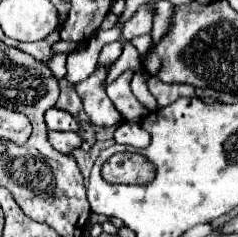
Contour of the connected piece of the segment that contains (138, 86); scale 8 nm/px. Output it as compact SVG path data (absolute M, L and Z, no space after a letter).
M135 73L133 81L131 81L131 87L133 87L133 95L149 109L149 111L155 111L157 109L157 101L153 101L153 95L149 93L147 89L147 77L143 77L145 73Z

